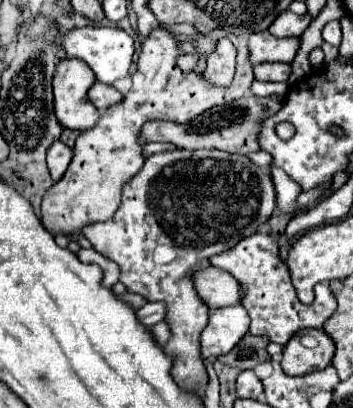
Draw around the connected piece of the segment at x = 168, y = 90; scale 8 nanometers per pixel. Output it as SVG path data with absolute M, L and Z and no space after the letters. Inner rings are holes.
M157 27L153 29L153 33L149 33L149 37L143 39L137 71L131 75L131 91L119 105L107 109L93 129L83 131L77 137L75 155L67 173L43 197L41 223L49 233L73 237L81 233L83 227L113 217L121 201L123 185L141 169L145 161L139 137L141 127L149 119L185 123L215 105L227 105L229 101L241 99L247 93L255 79L249 61L247 39L235 33L227 35L237 47L237 73L229 87L211 85L201 71L181 71L177 65L177 57L183 55L183 51L179 49L179 41L167 29Z

